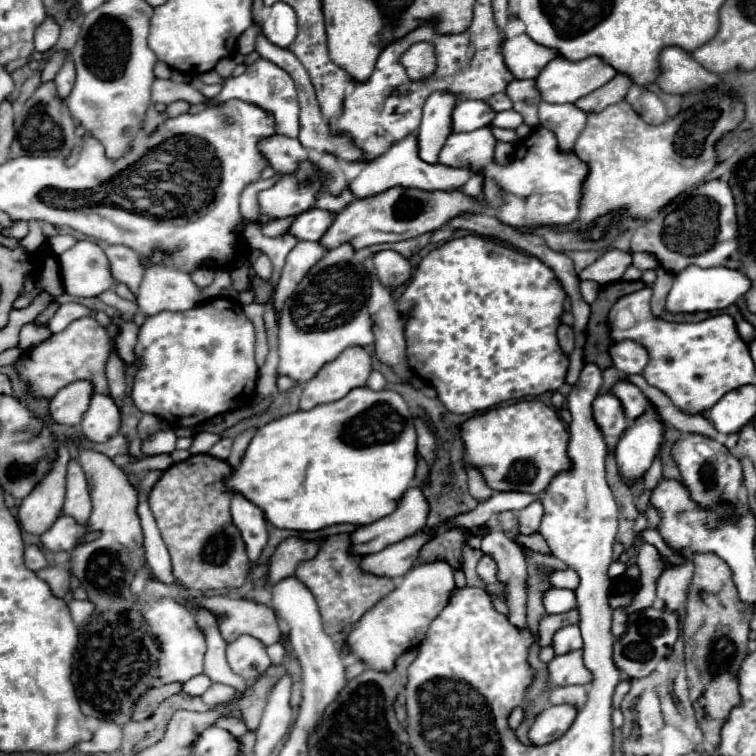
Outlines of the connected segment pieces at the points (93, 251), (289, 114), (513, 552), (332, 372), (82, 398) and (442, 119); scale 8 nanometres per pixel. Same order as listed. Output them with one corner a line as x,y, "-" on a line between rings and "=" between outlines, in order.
80,240
58,256
64,290
72,296
98,296
114,286
104,248
92,240
=
258,58
254,64
246,66
244,74
240,74
236,78
228,78
218,96
192,106
190,112
194,114
194,112
200,112
204,106
208,106
212,102
226,102
226,100
232,100
232,98
240,98
244,102
256,104
256,106
260,106
264,110
270,110
274,114
274,118
276,118
276,132
282,134
282,136
288,136
288,138
298,138
298,98
296,98
296,86
292,82
292,76
286,70
282,70
280,66
276,66
274,62
270,62
266,58
=
492,528
482,536
480,550
484,554
496,554
500,562
500,574
508,578
508,608
510,622
526,626
526,560
522,548
510,540
500,528
=
354,346
344,350
338,358
326,362
312,380
300,384
304,386
300,396
300,410
310,410
318,404
344,398
348,390
364,386
370,372
372,360
364,348
=
78,380
64,386
50,402
50,414
60,424
78,426
90,406
94,386
90,380
=
436,90
428,96
418,128
420,158
424,158
424,162
438,162
444,142
452,134
452,112
460,100
462,96
450,90

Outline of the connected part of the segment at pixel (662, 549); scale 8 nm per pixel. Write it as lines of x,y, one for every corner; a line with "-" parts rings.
644,530
644,532
640,534
640,538
642,538
644,542
650,542
650,544
654,544
654,546
658,548
658,552
660,552
660,554
664,554
668,560
672,560
672,562
678,562
678,564
686,562
686,558
684,558
682,554
678,554
678,552
672,552
672,550
666,546
666,542
660,538
660,534
658,534
656,530

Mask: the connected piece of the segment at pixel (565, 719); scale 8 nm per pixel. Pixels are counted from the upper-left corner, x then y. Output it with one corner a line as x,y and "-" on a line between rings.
558,704
558,706
546,708
544,712
538,714
536,722
532,724
528,732
530,740
538,746
554,742
572,726
576,714
578,714
578,708
574,704

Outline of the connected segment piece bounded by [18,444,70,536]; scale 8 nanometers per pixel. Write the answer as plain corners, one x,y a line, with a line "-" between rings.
62,444
52,474
40,482
40,490
32,490
32,494
22,500
18,508
18,520
26,532
40,536
58,520
64,504
64,474
68,460
68,448

